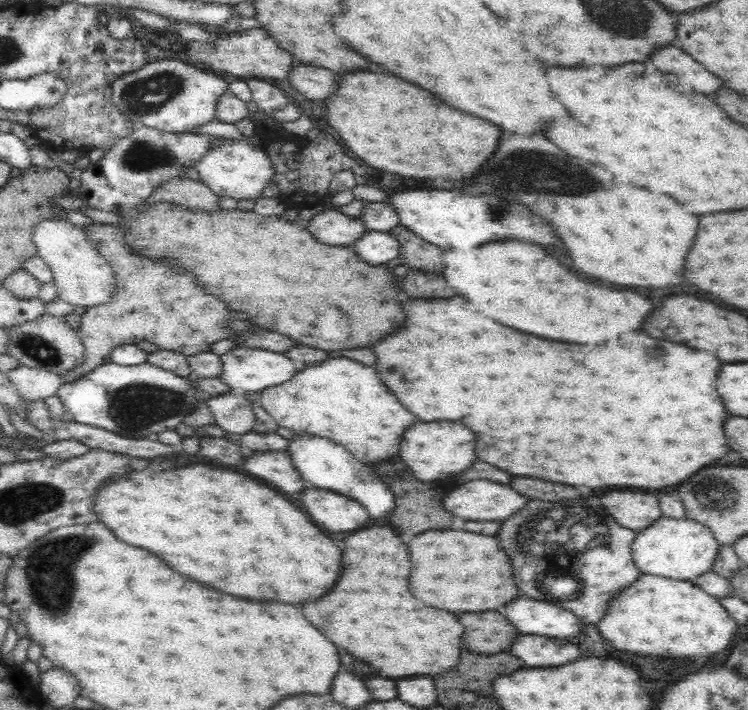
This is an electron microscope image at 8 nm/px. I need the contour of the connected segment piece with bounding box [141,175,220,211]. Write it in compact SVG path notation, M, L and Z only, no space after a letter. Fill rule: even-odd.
M176 175L154 187L151 196L142 202L141 208L148 208L156 202L170 202L183 208L202 208L214 210L219 208L219 197L200 181L187 176Z

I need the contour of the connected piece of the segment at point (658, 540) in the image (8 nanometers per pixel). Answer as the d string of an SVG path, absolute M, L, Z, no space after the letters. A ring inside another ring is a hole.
M658 517L652 524L636 532L630 544L632 560L642 573L674 580L691 581L701 572L708 572L720 545L709 528L694 520Z

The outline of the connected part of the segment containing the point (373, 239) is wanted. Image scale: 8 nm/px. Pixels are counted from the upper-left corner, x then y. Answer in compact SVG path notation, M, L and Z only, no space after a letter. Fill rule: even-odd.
M366 229L347 248L355 252L362 262L370 266L380 266L397 258L399 244L387 232Z

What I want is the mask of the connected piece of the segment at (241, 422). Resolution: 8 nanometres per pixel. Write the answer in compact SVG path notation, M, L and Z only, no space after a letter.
M230 390L213 397L207 397L210 414L224 432L242 434L252 431L255 424L250 406L250 396Z

